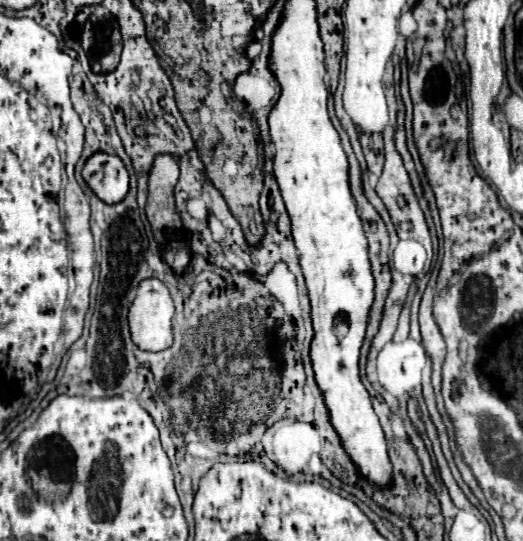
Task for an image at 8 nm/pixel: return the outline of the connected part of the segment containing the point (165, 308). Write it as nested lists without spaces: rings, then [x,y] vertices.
[[[144,279],[140,281],[136,289],[136,299],[130,305],[128,321],[130,321],[130,333],[132,341],[142,351],[164,351],[172,345],[172,315],[174,315],[174,303],[168,293],[168,287],[158,279]]]

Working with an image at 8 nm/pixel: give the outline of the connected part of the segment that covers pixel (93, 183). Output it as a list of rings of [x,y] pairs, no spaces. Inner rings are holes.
[[[94,153],[88,157],[82,169],[82,179],[104,203],[110,205],[122,201],[128,193],[128,171],[122,159],[110,153]]]

